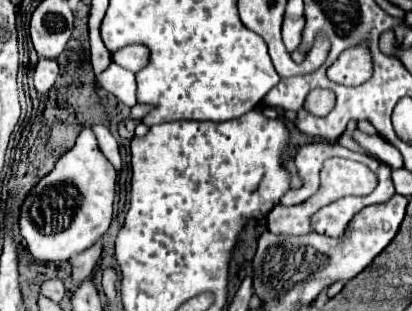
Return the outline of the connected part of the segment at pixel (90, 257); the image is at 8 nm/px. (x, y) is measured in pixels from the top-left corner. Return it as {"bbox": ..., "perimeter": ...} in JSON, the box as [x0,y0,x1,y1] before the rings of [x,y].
{"bbox":[70,240,102,284],"perimeter":[[[98,240],[92,248],[84,250],[80,256],[74,256],[70,260],[70,266],[72,266],[72,282],[76,282],[76,284],[84,282],[92,274],[94,266],[98,264],[100,254],[102,254],[102,240]]]}

